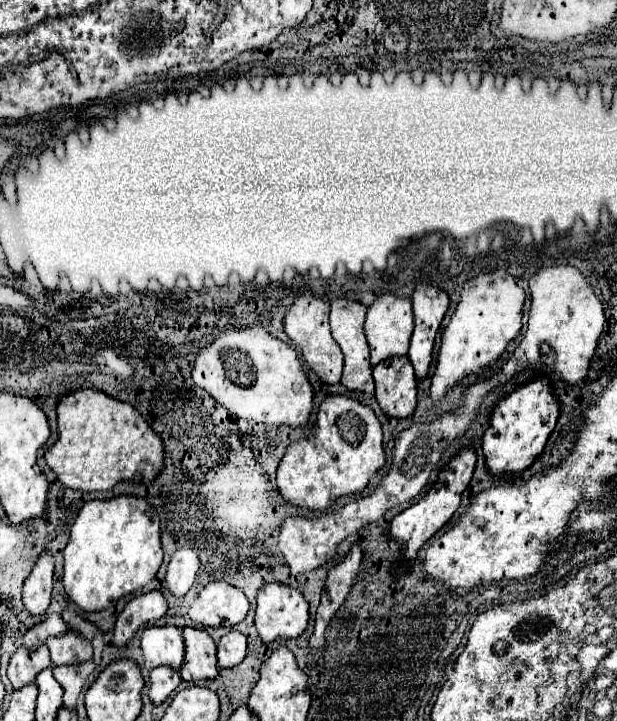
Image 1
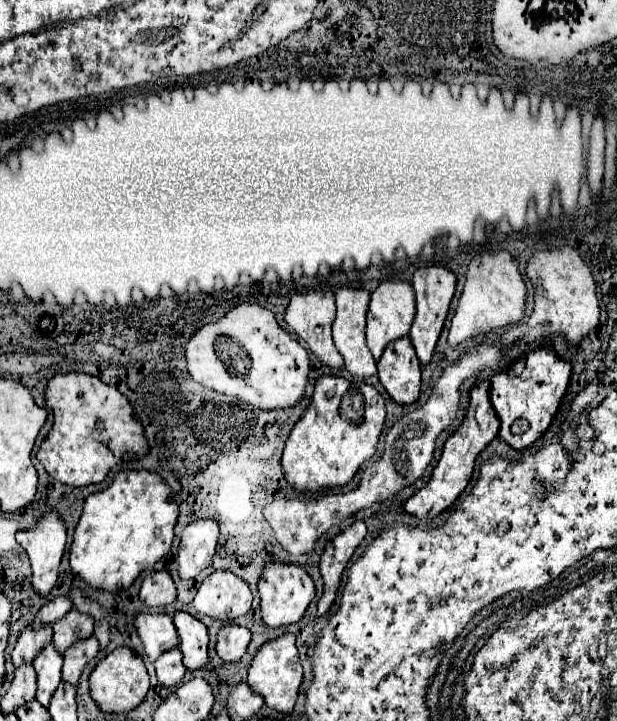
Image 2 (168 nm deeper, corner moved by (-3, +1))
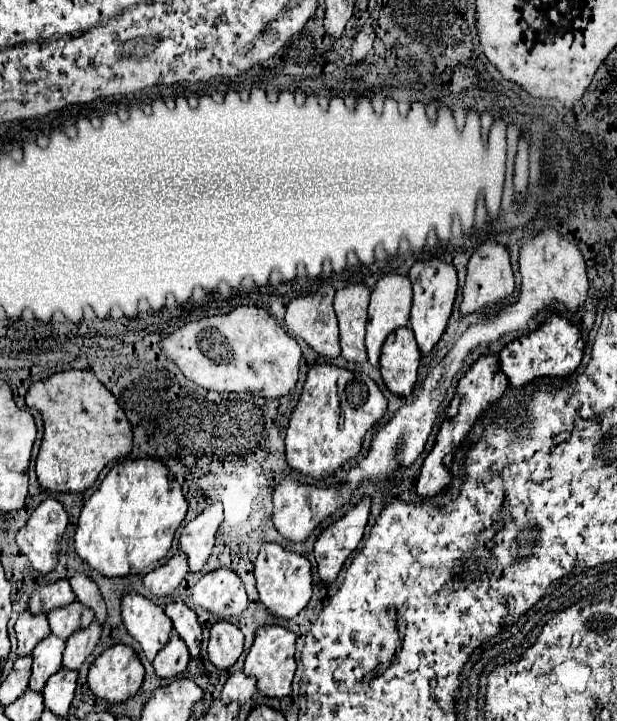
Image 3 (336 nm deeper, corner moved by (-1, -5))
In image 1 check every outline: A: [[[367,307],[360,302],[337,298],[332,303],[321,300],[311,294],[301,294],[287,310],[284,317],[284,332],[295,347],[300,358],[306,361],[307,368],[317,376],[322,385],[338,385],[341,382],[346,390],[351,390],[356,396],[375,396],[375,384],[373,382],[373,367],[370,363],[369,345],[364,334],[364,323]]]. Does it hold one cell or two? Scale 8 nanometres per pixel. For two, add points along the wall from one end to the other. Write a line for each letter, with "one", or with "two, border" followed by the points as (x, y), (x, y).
A: two, border (331, 303), (328, 313), (328, 324), (331, 336), (342, 353), (341, 381)

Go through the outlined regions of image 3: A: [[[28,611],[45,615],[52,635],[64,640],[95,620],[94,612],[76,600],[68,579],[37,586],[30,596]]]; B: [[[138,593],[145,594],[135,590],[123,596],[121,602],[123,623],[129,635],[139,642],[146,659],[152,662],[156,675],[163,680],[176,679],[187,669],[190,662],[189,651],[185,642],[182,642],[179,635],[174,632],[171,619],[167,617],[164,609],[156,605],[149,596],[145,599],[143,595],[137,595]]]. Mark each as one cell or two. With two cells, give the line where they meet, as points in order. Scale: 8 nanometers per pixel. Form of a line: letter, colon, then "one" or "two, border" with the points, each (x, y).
A: two, border (76, 600), (65, 606), (53, 609), (46, 616)
B: two, border (173, 632), (156, 653), (152, 662)

